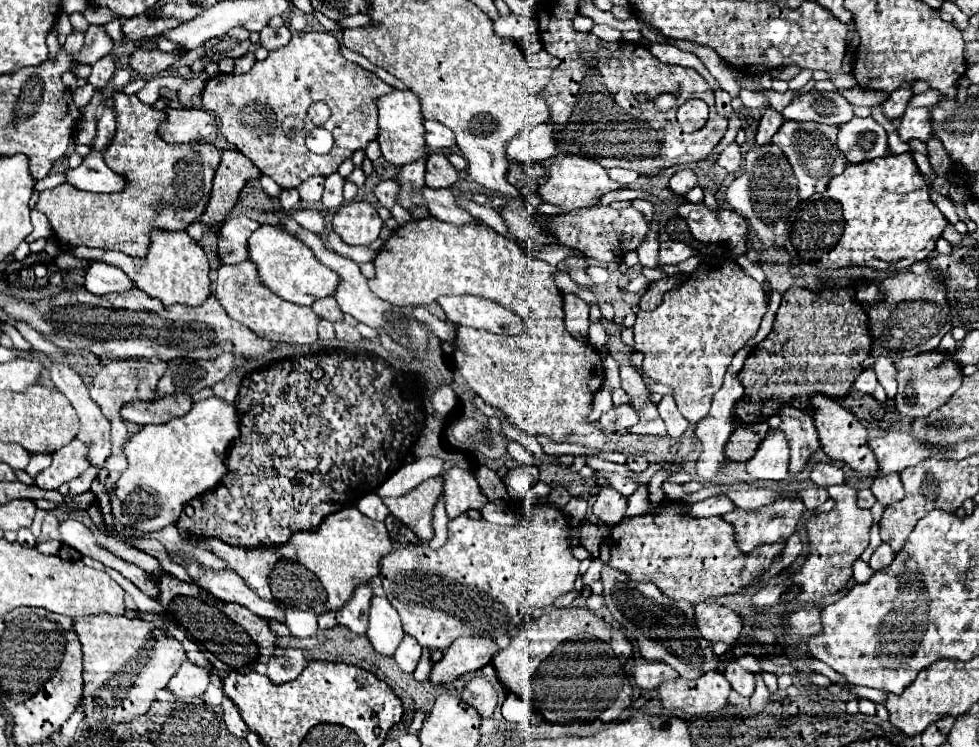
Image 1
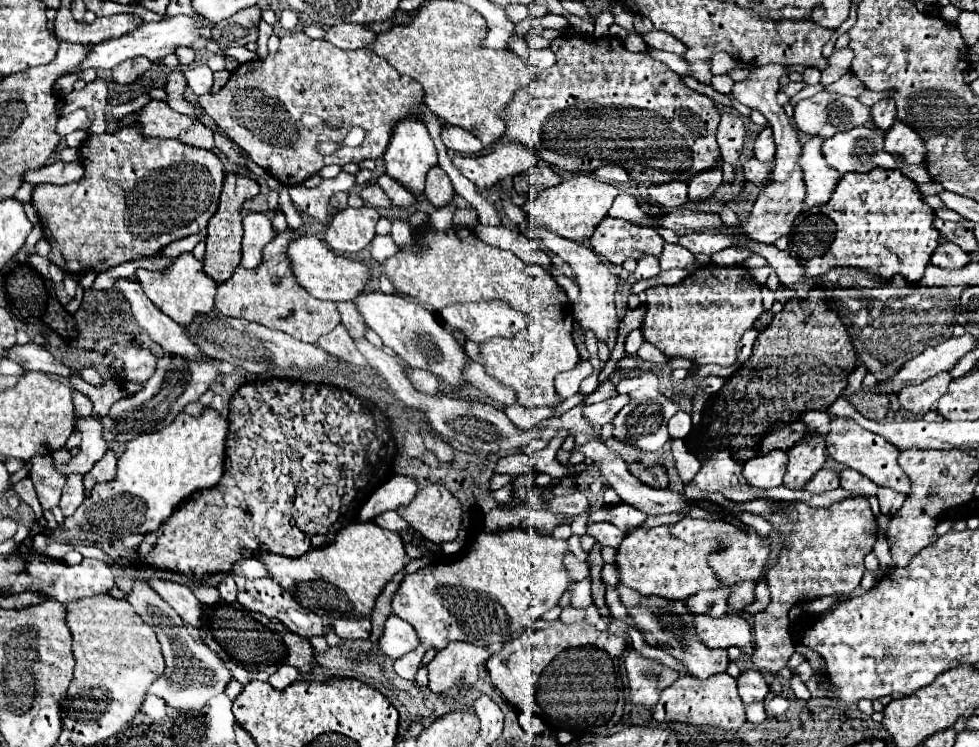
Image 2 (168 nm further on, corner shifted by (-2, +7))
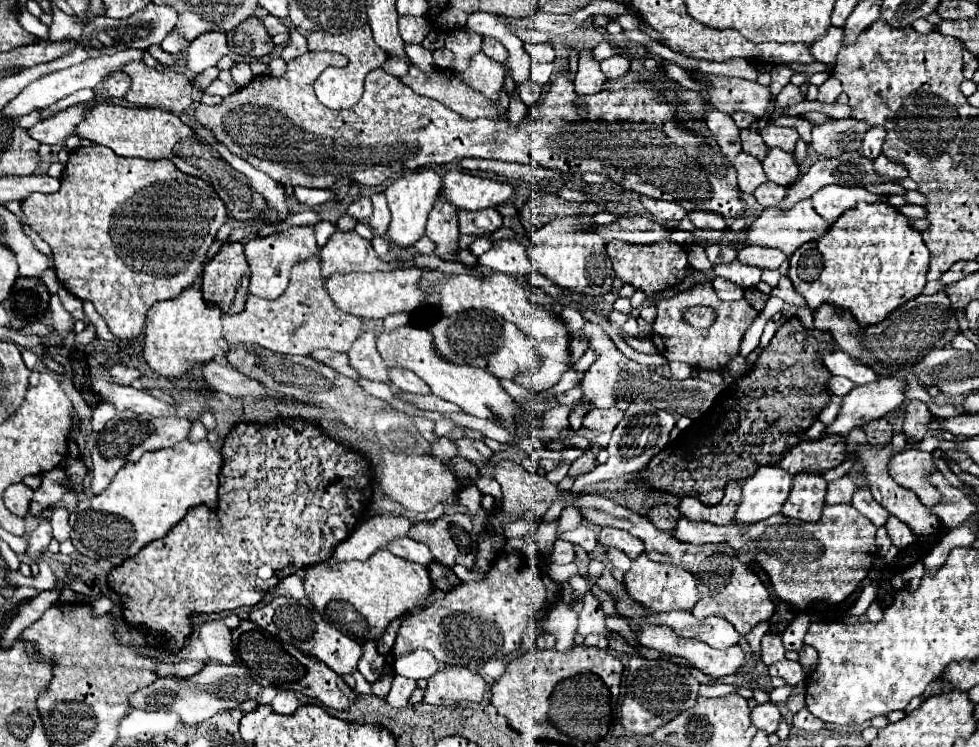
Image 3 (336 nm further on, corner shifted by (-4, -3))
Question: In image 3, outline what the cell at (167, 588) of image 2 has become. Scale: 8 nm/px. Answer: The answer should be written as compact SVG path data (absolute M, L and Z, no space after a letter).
M209 621L199 627L199 637L207 649L211 661L233 665L235 663L235 643L231 629L223 621Z

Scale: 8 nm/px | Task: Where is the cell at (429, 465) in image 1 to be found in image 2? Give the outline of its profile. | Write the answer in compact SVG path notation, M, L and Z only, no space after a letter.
M393 475L387 483L373 491L369 501L363 505L359 513L359 521L371 521L375 515L397 509L399 505L407 505L417 493L417 479L407 475Z

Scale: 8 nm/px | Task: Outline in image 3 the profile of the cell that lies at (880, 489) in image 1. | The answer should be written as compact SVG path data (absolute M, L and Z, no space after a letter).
M893 515L887 519L887 525L885 527L887 527L889 537L891 537L891 541L893 541L893 545L897 549L905 549L905 547L909 547L915 541L915 537L911 535L911 529L903 521L895 519Z

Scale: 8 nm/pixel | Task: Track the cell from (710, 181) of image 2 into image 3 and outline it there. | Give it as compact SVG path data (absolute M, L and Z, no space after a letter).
M691 211L689 217L695 223L695 227L699 227L699 229L717 229L717 231L723 231L727 227L727 221L721 215L717 215L717 213Z

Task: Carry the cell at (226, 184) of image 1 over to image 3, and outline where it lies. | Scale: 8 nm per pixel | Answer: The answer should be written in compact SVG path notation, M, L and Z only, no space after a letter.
M227 243L205 265L203 299L207 305L217 305L227 315L243 311L249 295L249 267L241 243Z

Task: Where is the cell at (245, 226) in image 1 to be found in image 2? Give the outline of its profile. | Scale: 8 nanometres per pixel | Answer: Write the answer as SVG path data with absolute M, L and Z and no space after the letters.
M247 213L243 217L241 265L253 269L261 263L261 249L273 239L273 225L265 213Z

